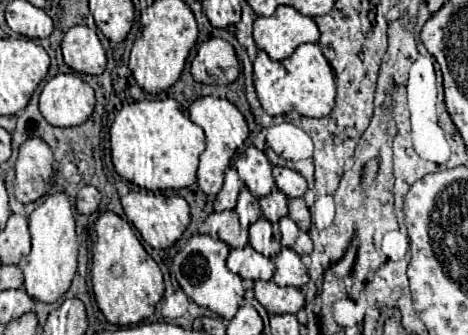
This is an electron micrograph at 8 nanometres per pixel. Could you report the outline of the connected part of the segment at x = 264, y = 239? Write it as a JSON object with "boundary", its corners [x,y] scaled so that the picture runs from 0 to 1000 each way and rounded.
{"boundary":[[[551,651],[543,669],[534,669],[534,734],[564,758],[564,764],[590,764],[598,752],[598,722],[581,699],[581,669],[568,651]]]}

